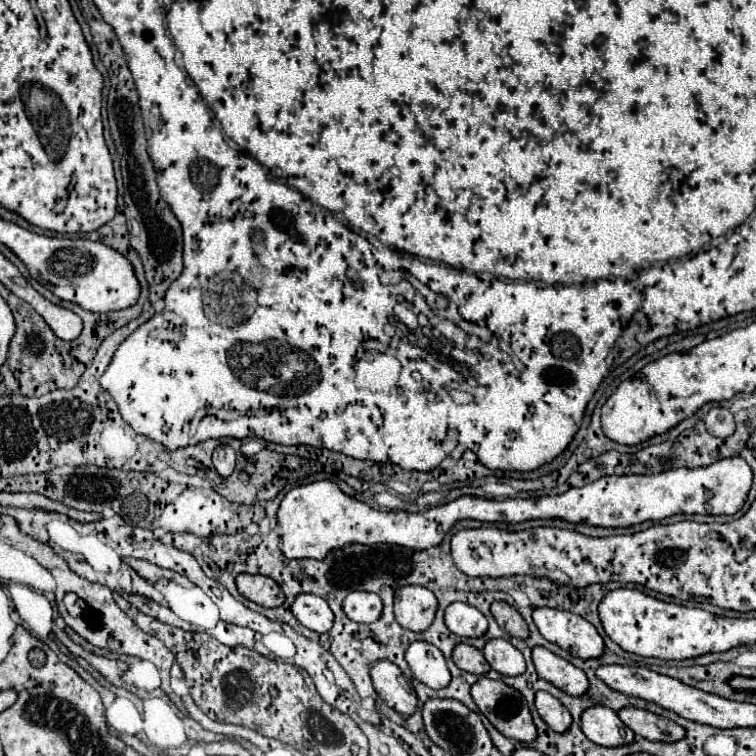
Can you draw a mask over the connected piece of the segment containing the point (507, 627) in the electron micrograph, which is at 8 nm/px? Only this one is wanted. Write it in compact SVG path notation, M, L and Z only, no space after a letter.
M493 602L493 604L491 604L491 614L493 614L493 618L497 620L497 624L499 624L505 632L509 632L511 636L515 636L515 638L527 638L527 636L529 636L529 628L527 628L525 620L523 620L521 614L519 614L513 606L509 606L507 602Z

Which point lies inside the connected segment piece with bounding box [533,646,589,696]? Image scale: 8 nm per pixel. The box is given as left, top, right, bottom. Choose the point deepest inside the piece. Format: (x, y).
(568, 678)

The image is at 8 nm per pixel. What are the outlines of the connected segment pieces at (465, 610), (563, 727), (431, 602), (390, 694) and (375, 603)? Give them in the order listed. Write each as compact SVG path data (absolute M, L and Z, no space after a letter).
M453 602L447 606L445 624L453 634L465 638L479 638L487 632L487 618L475 606L465 602Z
M537 692L535 706L537 706L539 716L545 720L545 724L551 730L555 730L559 734L569 730L569 726L571 726L569 710L557 698L553 698L549 692Z
M403 586L395 592L395 618L401 628L423 632L437 612L437 598L423 586Z
M389 660L377 662L377 666L373 666L371 670L371 678L373 678L373 686L377 694L383 698L383 702L389 708L405 716L411 716L415 712L417 702L419 702L417 694L393 662Z
M355 590L343 600L343 610L353 622L365 622L371 624L381 616L383 602L373 592L361 592Z

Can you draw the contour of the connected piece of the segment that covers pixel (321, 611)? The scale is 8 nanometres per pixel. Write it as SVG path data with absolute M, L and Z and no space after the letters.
M299 594L291 606L291 612L305 628L319 634L331 630L333 626L333 612L329 604L315 594Z

